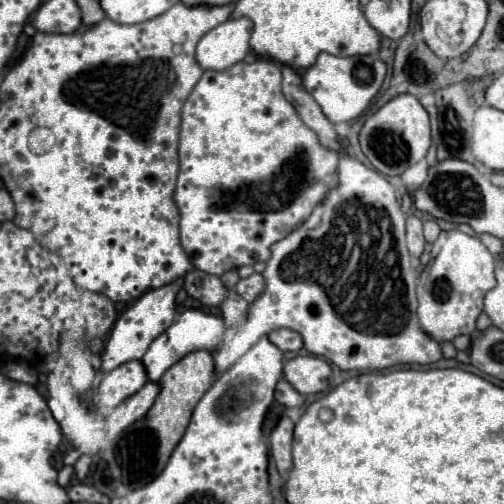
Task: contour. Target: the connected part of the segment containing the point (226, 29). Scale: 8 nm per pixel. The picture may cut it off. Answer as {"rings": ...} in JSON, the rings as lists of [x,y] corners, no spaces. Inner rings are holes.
{"rings":[[[247,17],[229,19],[207,35],[201,37],[197,43],[195,59],[203,71],[225,71],[231,65],[245,59],[249,51],[249,35],[253,23]]]}

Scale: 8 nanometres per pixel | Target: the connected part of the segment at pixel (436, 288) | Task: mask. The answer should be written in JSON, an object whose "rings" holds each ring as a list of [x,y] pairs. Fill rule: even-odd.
{"rings":[[[459,229],[441,231],[431,249],[431,267],[427,281],[419,285],[419,323],[421,329],[437,343],[453,341],[457,335],[471,335],[475,321],[483,311],[483,297],[495,287],[495,257],[477,239],[461,233]]]}

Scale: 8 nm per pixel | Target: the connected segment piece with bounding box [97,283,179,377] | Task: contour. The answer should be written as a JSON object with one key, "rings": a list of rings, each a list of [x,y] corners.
{"rings":[[[169,283],[165,287],[159,287],[159,289],[151,289],[147,293],[143,293],[135,303],[131,303],[131,307],[127,311],[123,311],[105,345],[103,345],[103,351],[101,351],[101,369],[97,371],[97,377],[103,377],[105,373],[113,371],[115,367],[127,363],[127,361],[133,361],[133,359],[141,359],[145,355],[145,351],[149,349],[149,345],[161,335],[165,333],[165,329],[169,329],[169,325],[175,321],[175,295],[179,291],[179,285],[177,283]]]}

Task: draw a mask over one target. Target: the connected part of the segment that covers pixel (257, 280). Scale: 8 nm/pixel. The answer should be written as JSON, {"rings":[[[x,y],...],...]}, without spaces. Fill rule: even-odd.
{"rings":[[[253,273],[251,277],[239,279],[235,291],[237,291],[237,293],[239,293],[247,303],[251,303],[251,301],[255,301],[255,299],[259,297],[259,293],[263,291],[263,285],[265,285],[263,277],[261,277],[259,273]]]}

